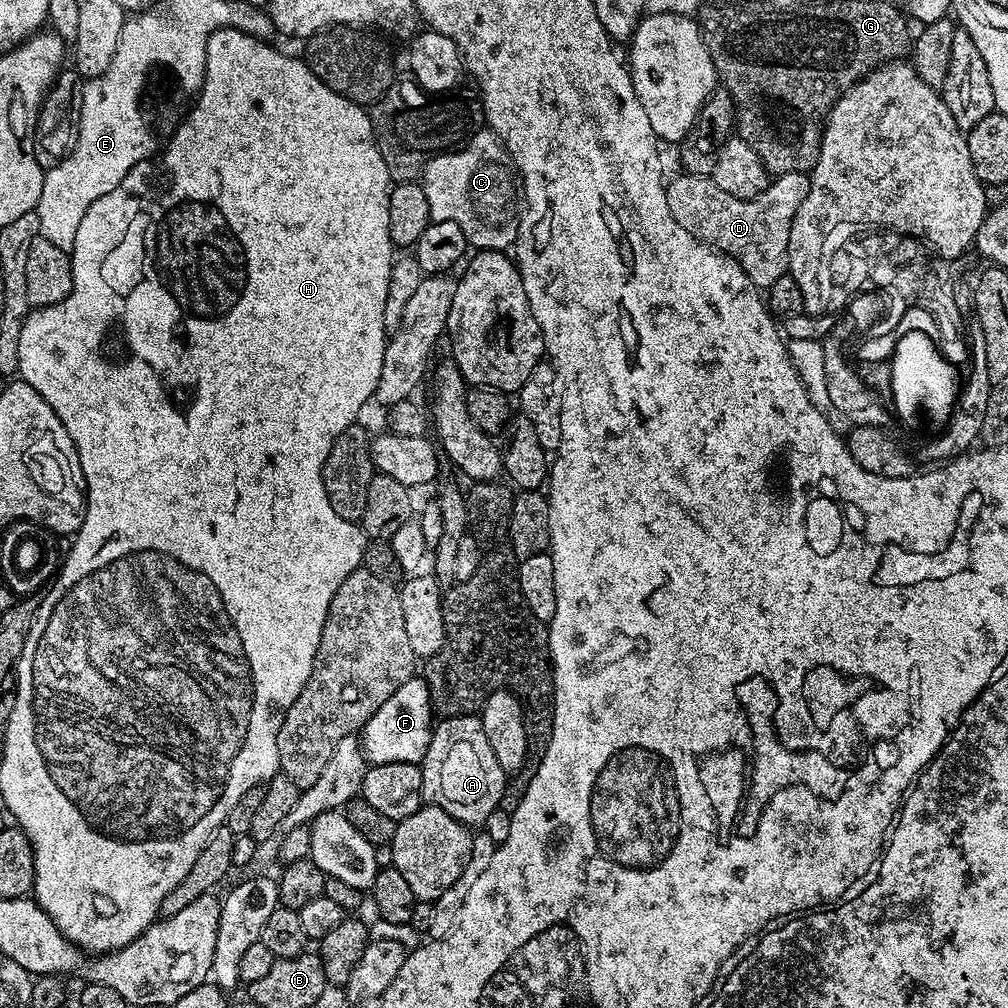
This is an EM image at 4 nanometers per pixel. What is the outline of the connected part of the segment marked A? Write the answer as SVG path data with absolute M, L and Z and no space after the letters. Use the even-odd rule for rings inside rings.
M479 715L445 716L433 727L430 746L420 764L421 797L431 807L446 810L460 824L484 824L498 809L506 785L506 773L494 758L494 749L482 730Z

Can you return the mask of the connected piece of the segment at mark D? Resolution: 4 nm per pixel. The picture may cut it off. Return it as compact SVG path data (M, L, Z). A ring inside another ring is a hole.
M781 172L769 183L766 191L752 200L734 198L734 194L726 194L726 190L718 190L718 186L707 176L679 175L667 181L666 202L670 206L670 214L674 214L674 222L678 222L682 230L694 234L694 238L709 244L716 251L731 256L742 266L742 270L752 279L752 283L761 290L767 290L774 281L788 272L790 226L794 222L798 206L802 206L802 198L806 198L810 190L809 173Z

